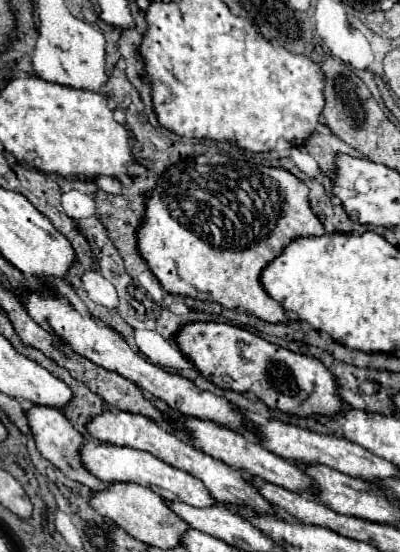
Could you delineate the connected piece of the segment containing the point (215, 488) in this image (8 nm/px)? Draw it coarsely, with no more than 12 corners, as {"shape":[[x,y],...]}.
{"shape":[[113,411],[87,431],[203,481],[223,505],[275,507],[247,475],[143,415]]}

